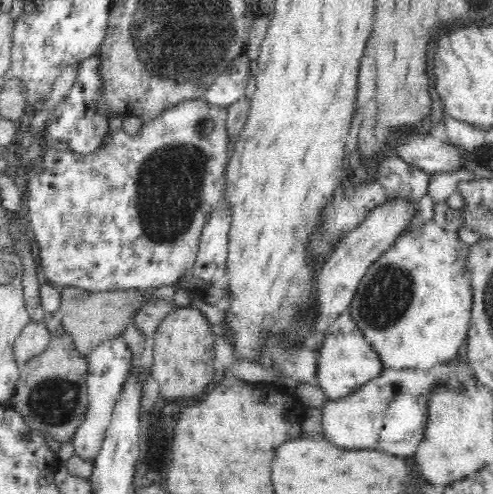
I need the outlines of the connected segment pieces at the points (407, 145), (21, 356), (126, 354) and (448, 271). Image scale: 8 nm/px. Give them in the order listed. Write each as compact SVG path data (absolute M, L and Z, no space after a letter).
M398 134L397 156L428 173L446 173L461 169L464 151L427 134Z
M30 321L21 330L13 344L13 351L18 365L23 366L30 359L39 356L50 344L51 338L52 334L43 321Z
M122 335L108 338L100 346L94 348L87 357L89 372L86 377L86 387L88 388L89 407L84 422L77 429L76 436L70 440L74 446L75 455L82 460L93 462L100 452L112 421L113 408L122 396L126 377L130 376L130 372L132 372L132 359L132 352L128 349Z
M429 221L418 228L418 230L406 231L398 236L394 244L384 254L381 254L365 272L348 309L351 312L353 321L358 324L358 328L360 328L362 334L366 337L366 340L373 346L376 353L378 353L384 369L419 369L426 371L438 364L448 363L449 360L453 360L458 355L460 346L466 340L466 332L470 328L470 310L472 310L470 308L472 306L472 292L470 292L470 286L468 286L471 266L468 266L467 260L465 260L467 246L468 244L464 243L456 232L446 232L435 226L433 221Z

